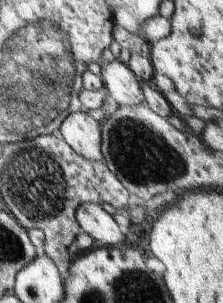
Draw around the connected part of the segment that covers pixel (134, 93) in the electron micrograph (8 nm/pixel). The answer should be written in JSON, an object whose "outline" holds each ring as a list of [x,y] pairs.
{"outline":[[[100,56],[98,62],[101,68],[103,87],[109,96],[119,105],[137,105],[144,102],[143,92],[137,76],[118,59],[105,62]]]}

